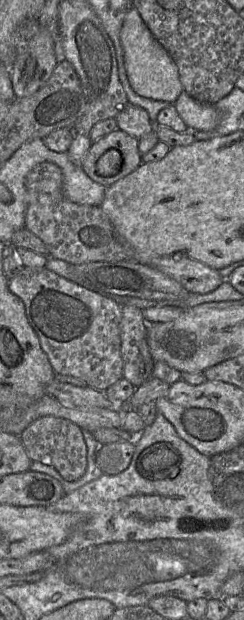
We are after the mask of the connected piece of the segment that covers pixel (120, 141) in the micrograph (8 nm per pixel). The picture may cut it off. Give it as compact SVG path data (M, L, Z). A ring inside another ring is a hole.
M117 129L92 142L82 160L82 169L95 182L111 186L134 171L142 163L142 155L138 150L139 139ZM108 150L118 150L123 158L122 167L116 175L103 176L97 172L98 159Z

